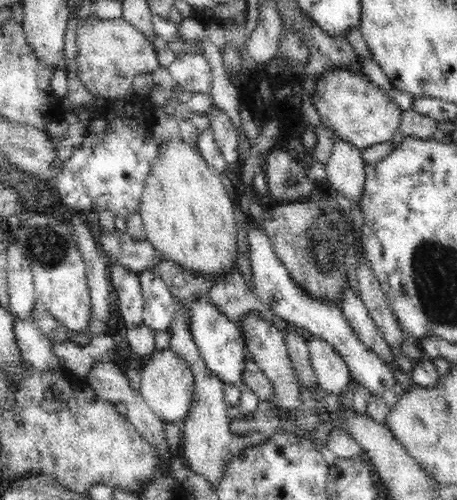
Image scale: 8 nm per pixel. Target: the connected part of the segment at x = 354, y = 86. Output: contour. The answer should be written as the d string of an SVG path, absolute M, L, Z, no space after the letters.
M335 69L318 75L311 100L321 122L361 150L392 140L395 130L400 128L403 112L399 106L367 77L345 69Z

